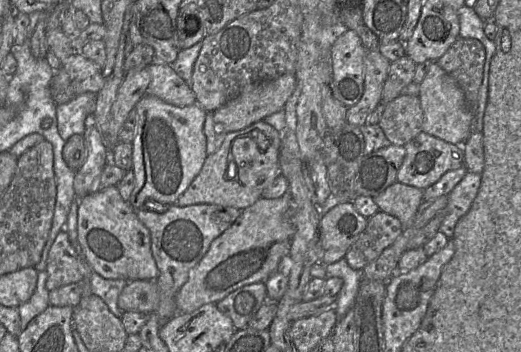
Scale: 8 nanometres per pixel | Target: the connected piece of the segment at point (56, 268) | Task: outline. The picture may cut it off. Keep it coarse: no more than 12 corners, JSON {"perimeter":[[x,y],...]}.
{"perimeter":[[66,230],[46,261],[46,288],[80,283],[94,272],[79,257]]}

